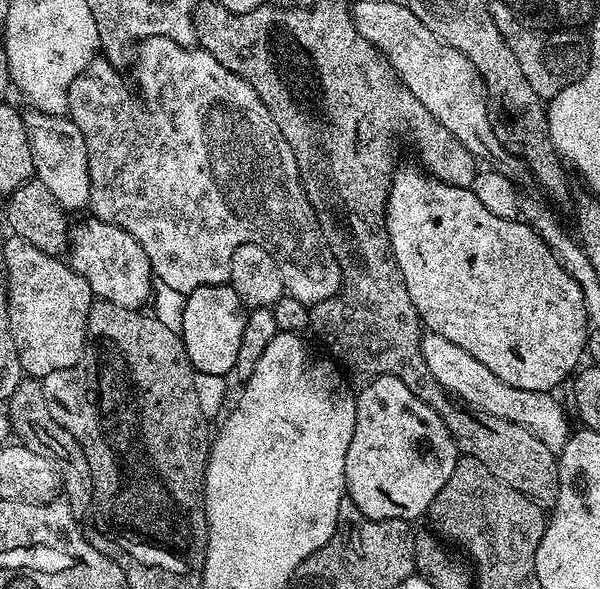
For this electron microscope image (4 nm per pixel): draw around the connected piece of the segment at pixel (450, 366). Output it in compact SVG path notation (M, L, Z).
M431 334L422 335L422 351L426 357L428 370L432 376L452 396L457 396L469 409L478 414L496 416L500 420L512 420L512 424L520 424L528 428L549 448L555 456L561 454L568 444L572 433L570 418L566 410L553 397L553 393L528 388L512 388L512 384L504 384L496 372L484 368L476 356L464 352L464 348L456 348L452 340L444 340L444 336Z

